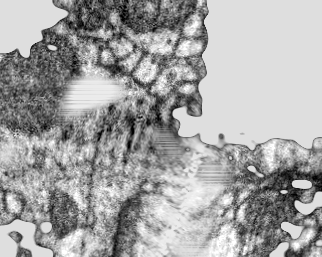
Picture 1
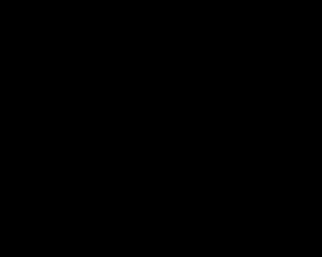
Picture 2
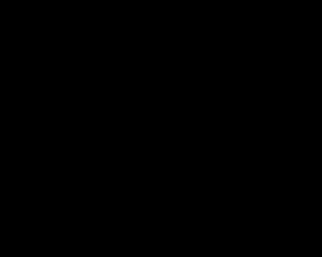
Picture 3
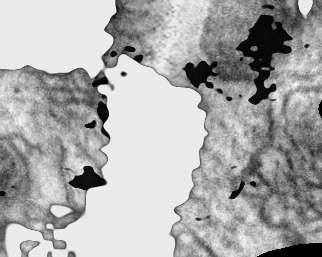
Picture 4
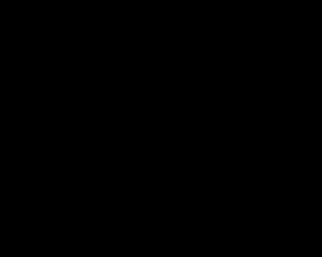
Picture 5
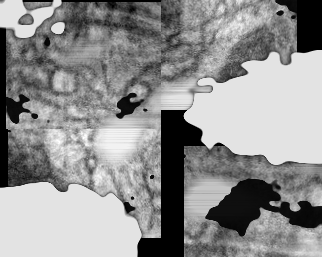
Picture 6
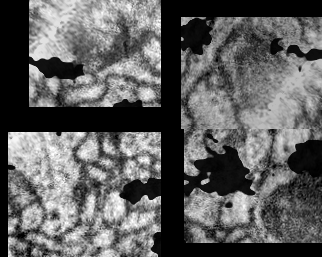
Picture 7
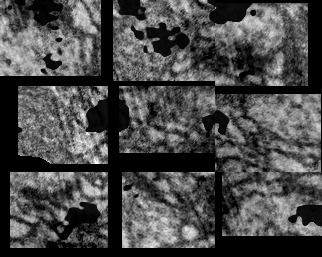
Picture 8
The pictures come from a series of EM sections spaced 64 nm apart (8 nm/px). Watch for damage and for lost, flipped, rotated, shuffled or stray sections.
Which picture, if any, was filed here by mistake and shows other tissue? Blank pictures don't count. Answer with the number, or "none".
8

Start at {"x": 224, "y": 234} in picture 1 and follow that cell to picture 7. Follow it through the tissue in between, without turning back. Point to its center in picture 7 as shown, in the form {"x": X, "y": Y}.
{"x": 297, "y": 130}

